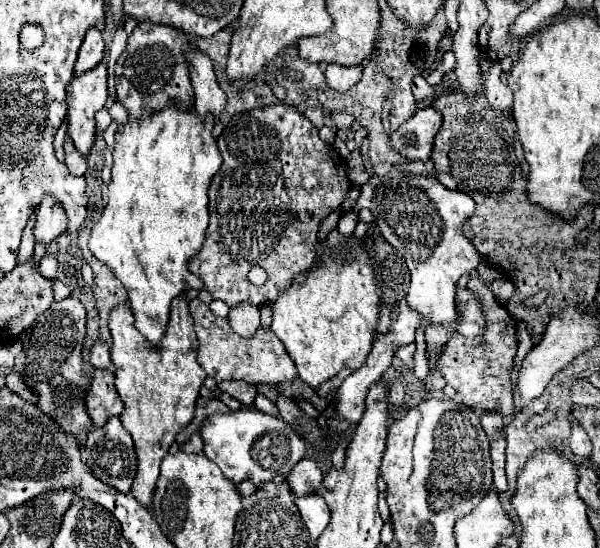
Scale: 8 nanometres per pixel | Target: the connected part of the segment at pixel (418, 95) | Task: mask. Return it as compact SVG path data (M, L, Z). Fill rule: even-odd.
M415 76L415 78L413 78L411 88L413 88L413 96L415 96L415 100L417 100L417 102L419 102L419 100L423 100L423 98L433 96L433 86L431 86L431 84L427 84L427 80L423 80L421 76Z

